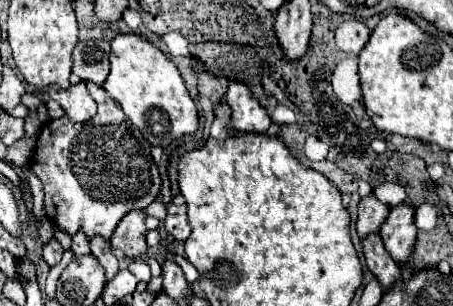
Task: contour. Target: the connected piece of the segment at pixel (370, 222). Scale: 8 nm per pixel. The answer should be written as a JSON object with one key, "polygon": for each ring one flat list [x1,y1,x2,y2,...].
{"polygon":[[373,194,367,198,361,198,359,202,359,220,357,220,357,234,363,240,367,234,379,232,379,226,385,222,389,214,389,208,379,202]]}

